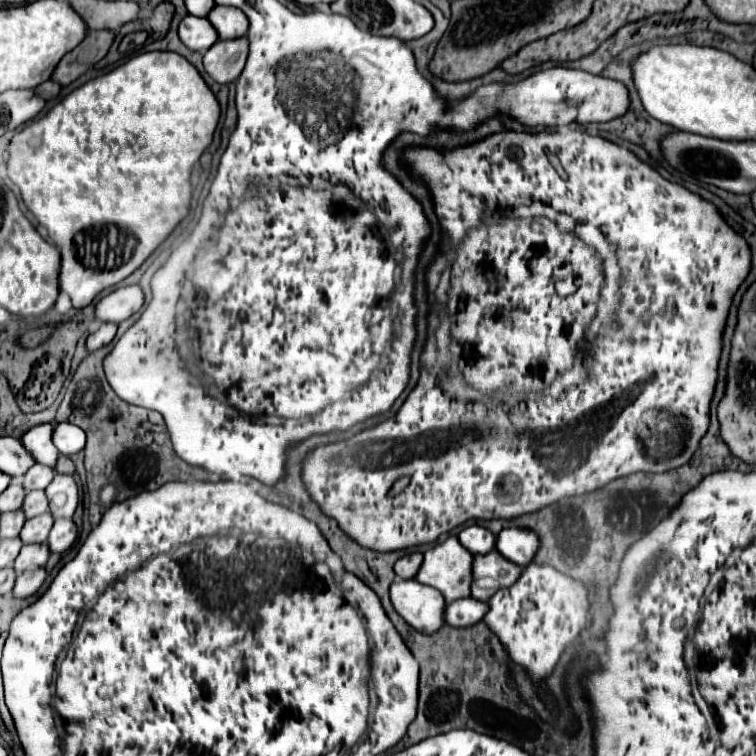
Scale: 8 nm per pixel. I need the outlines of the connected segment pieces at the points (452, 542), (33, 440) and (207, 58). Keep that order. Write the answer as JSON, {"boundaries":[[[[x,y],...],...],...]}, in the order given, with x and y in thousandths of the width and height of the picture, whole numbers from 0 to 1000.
{"boundaries":[[[[595,709],[585,720],[561,730],[561,743],[550,767],[582,780],[593,799],[598,794],[619,791],[624,772],[624,741],[627,735],[608,720],[608,714]]],[[[53,561],[40,566],[40,571],[29,577],[29,585],[45,601],[48,611],[63,614],[63,616],[71,616],[77,603],[77,595],[71,593],[71,585],[69,585],[69,571],[71,571],[69,561]]],[[[310,50],[310,53],[288,53],[272,71],[270,71],[270,90],[272,95],[291,111],[310,108],[328,77],[328,50]]]]}

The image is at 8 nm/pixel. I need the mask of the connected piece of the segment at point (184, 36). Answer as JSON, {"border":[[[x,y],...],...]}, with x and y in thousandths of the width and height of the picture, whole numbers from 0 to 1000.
{"border":[[[251,19],[238,29],[235,45],[249,63],[262,69],[272,69],[288,53],[288,42],[275,24],[262,24]]]}

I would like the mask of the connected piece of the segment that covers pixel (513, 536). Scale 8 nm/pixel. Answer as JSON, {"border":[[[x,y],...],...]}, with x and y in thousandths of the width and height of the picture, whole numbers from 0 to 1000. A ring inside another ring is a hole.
{"border":[[[669,698],[659,706],[656,728],[685,749],[698,749],[714,725],[712,706],[696,698]]]}

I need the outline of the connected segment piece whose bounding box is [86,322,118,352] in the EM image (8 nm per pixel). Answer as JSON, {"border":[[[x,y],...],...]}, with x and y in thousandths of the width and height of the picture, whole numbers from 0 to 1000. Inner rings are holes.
{"border":[[[148,426],[146,429],[135,429],[124,442],[116,444],[116,450],[114,450],[116,466],[124,466],[124,463],[146,455],[148,447],[153,444],[153,437],[156,437],[156,429],[148,429]]]}

